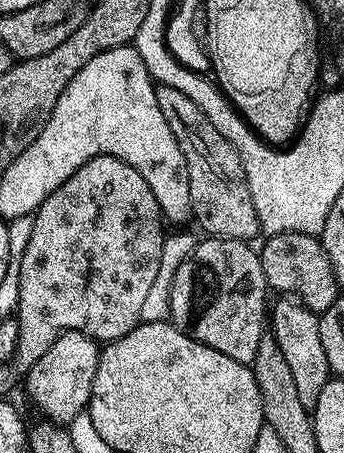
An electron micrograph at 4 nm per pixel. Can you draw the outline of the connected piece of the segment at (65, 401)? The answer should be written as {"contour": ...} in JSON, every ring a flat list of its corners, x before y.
{"contour":[[66,331,60,339,26,373,27,395,39,406,44,420,66,425,77,413,88,410,93,393,93,377,97,377,97,363,101,347,85,333]]}

